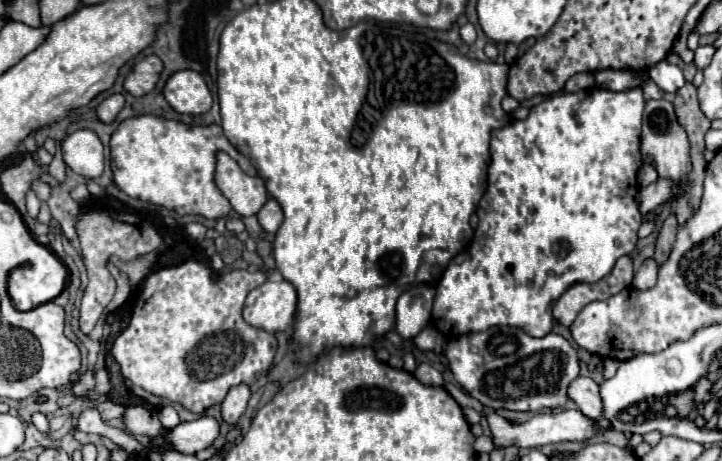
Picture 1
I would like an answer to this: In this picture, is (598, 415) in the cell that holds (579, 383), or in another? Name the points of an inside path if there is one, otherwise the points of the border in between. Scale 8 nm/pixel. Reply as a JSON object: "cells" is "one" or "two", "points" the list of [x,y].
{"cells":"one","points":[[593,411]]}

